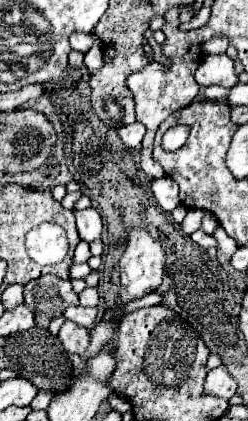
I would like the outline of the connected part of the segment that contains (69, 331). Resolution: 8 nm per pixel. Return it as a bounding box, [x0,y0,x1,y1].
[58,320,88,354]

